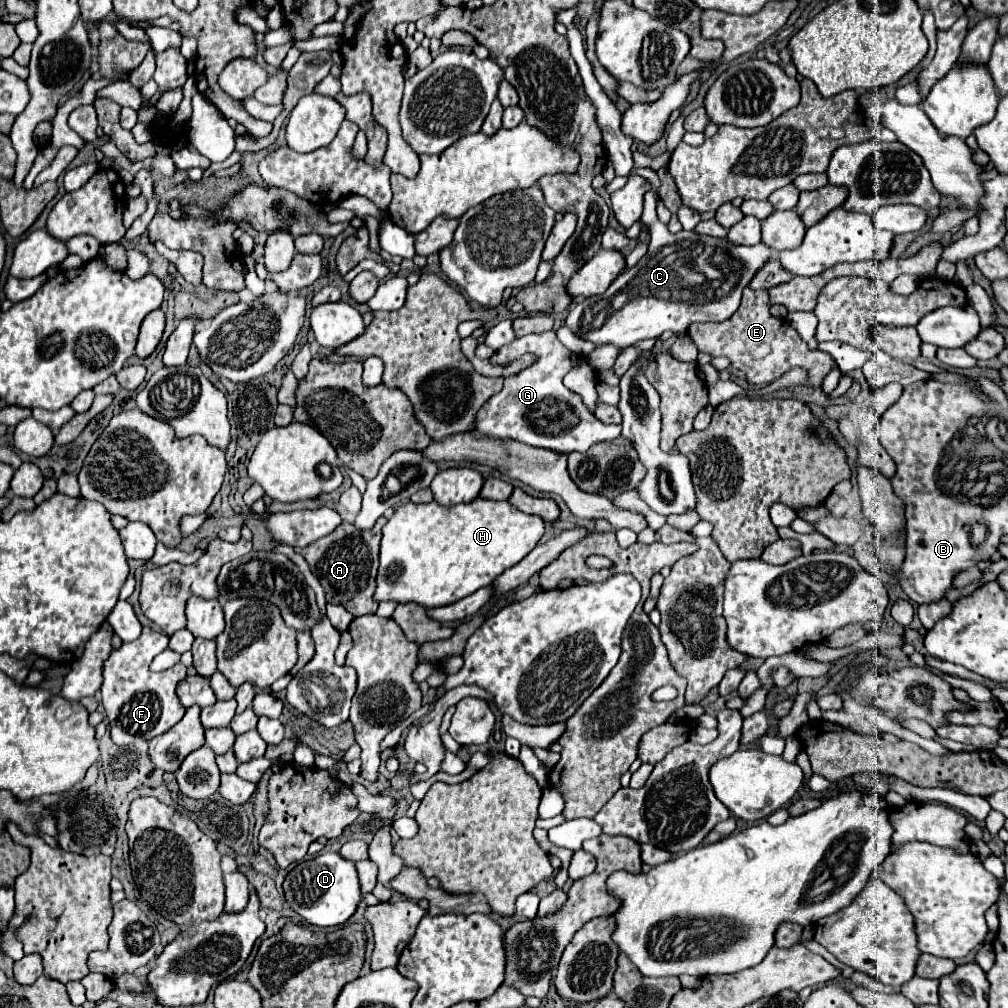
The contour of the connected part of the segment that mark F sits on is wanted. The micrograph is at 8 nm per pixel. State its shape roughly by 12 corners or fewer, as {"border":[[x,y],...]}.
{"border":[[145,626],[103,666],[117,746],[151,740],[185,714],[185,666],[151,672],[169,636]]}

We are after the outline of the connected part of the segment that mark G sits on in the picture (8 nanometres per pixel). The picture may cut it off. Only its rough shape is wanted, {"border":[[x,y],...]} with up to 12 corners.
{"border":[[553,330],[515,338],[525,352],[477,412],[477,432],[567,454],[615,440],[563,376],[583,358]]}

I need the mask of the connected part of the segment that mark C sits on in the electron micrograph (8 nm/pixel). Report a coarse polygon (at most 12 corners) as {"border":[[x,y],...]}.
{"border":[[644,196],[649,252],[565,326],[635,346],[723,322],[765,244],[673,236]]}

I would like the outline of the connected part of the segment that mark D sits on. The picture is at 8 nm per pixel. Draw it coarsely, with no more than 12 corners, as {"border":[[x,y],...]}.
{"border":[[337,852],[299,862],[285,900],[315,926],[343,924],[361,900]]}

